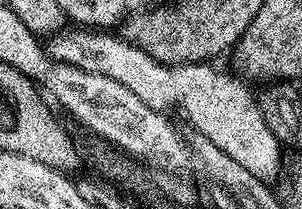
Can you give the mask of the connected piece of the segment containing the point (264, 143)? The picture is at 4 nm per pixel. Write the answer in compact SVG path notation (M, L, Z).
M64 28L58 34L50 35L49 42L50 57L58 62L73 64L85 72L109 76L109 80L117 80L117 84L125 84L129 92L141 96L142 102L154 110L180 110L194 133L213 140L225 156L233 156L233 160L237 160L241 168L253 172L253 176L264 180L272 180L278 174L280 177L281 143L273 132L269 132L265 119L261 117L256 91L251 91L242 77L214 70L211 67L214 65L207 62L183 62L180 66L169 66L166 62L158 62L149 56L149 52L118 33L100 32L95 28Z

